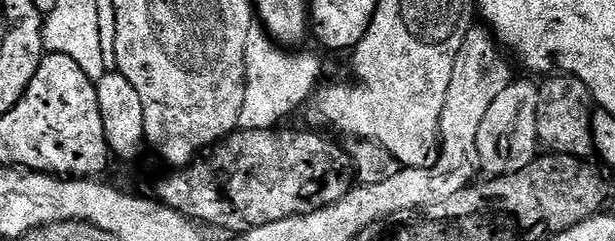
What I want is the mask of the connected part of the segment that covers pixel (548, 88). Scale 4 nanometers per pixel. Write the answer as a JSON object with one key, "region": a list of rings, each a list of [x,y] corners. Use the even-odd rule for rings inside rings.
{"region":[[[553,74],[544,85],[540,85],[539,91],[541,101],[537,111],[537,139],[542,149],[559,156],[576,156],[578,158],[589,158],[594,155],[593,135],[591,134],[591,122],[595,105],[593,95],[587,90],[587,86],[578,76],[566,76],[564,74]]]}

